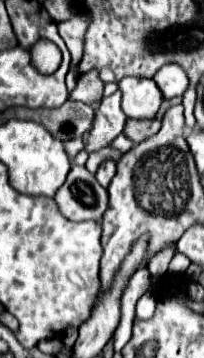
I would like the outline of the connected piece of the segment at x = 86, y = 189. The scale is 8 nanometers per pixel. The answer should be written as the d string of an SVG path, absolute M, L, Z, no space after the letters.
M74 165L54 201L70 221L100 221L108 209L108 191L82 165Z

